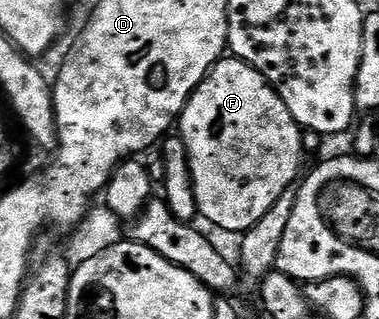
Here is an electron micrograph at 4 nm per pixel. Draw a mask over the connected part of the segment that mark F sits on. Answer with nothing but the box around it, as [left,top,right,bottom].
[177,55,304,235]

